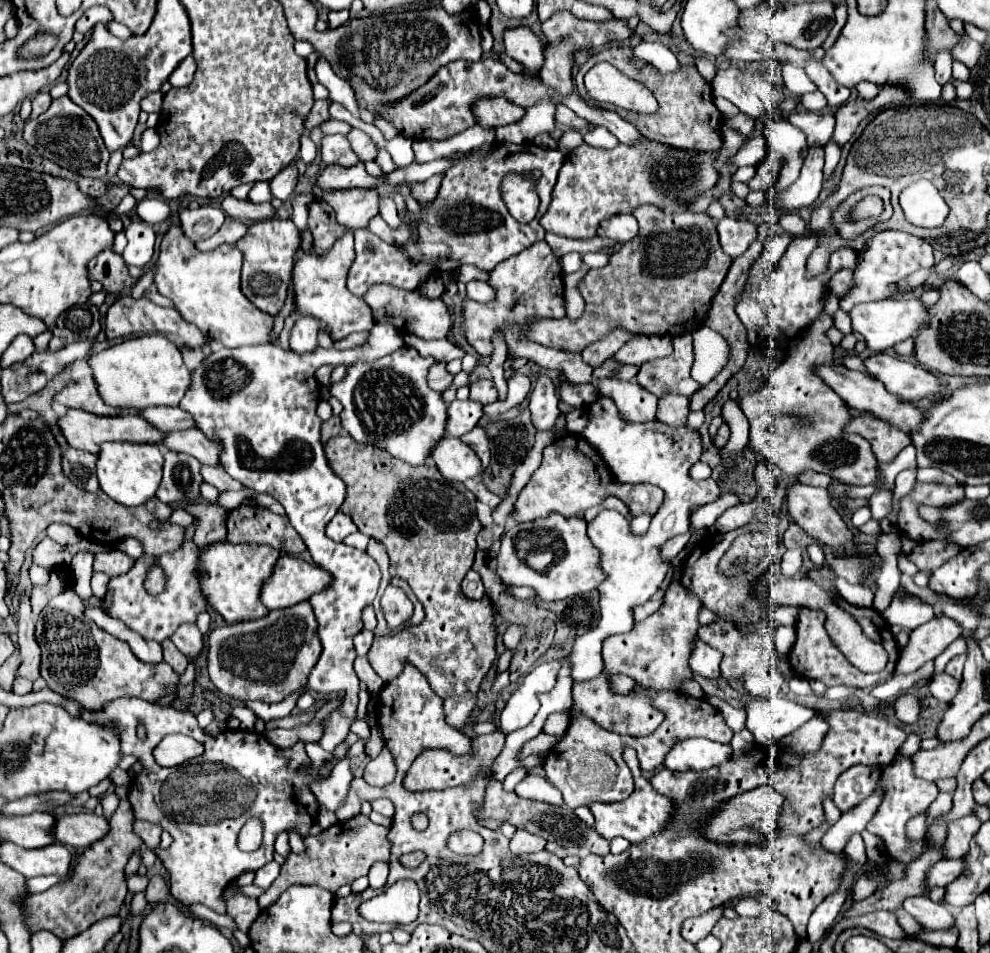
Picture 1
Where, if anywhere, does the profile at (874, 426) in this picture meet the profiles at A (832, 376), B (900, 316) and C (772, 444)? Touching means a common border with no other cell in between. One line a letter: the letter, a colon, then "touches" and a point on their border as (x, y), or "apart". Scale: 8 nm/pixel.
A: touches (891, 424)
B: apart
C: touches (863, 439)

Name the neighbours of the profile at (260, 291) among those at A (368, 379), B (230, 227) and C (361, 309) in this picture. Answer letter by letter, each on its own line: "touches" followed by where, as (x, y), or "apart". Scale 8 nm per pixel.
A: apart
B: touches (244, 235)
C: touches (291, 274)

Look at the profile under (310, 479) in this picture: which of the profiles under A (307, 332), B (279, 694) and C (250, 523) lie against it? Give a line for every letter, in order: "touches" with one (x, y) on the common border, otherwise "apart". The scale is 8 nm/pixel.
A: touches (303, 353)
B: touches (319, 639)
C: touches (296, 531)

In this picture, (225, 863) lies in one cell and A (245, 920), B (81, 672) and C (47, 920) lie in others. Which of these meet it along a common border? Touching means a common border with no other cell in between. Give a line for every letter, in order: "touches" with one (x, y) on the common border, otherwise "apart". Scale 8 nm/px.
A: touches (226, 907)
B: touches (119, 698)
C: touches (130, 804)

